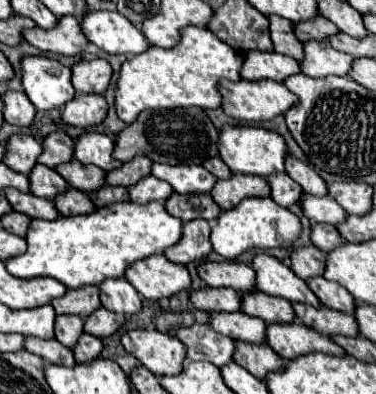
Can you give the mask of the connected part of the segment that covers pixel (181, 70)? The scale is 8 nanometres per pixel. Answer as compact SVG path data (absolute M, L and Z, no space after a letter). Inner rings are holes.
M187 27L181 31L181 43L173 49L149 47L145 53L127 59L117 81L115 109L121 121L133 123L145 109L201 107L219 109L223 97L219 93L221 79L241 81L243 55L225 45L209 29Z

